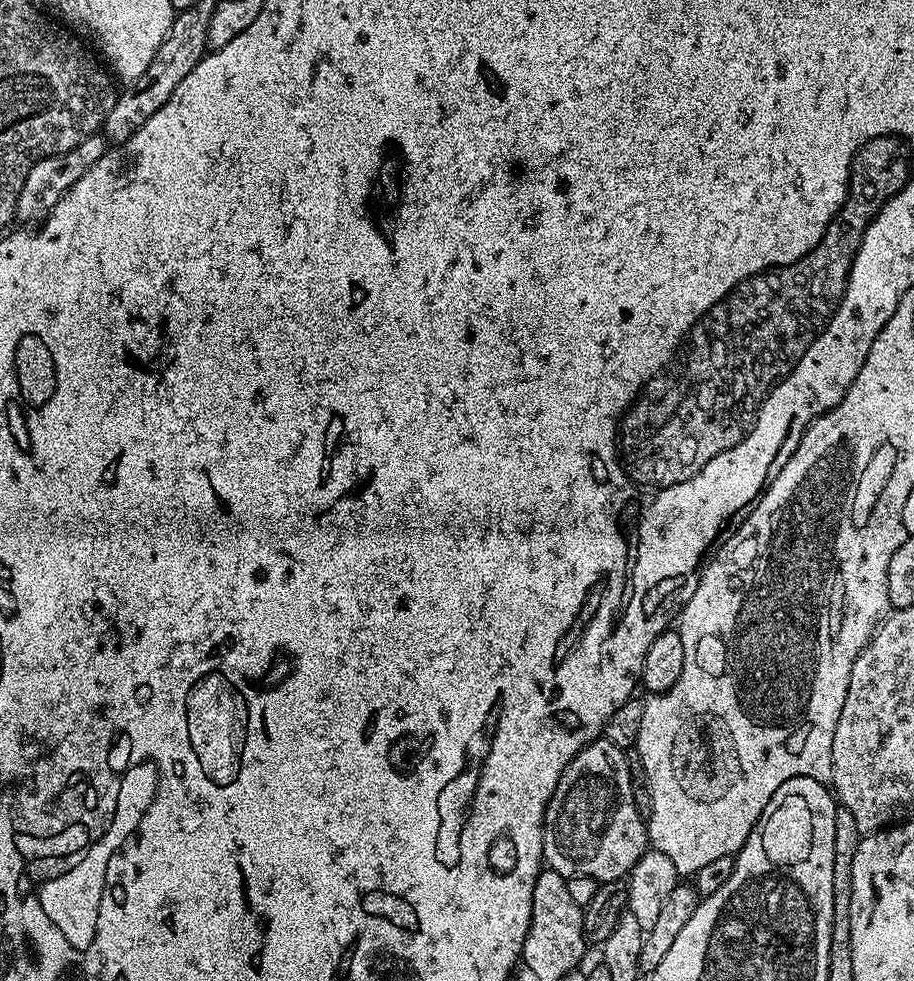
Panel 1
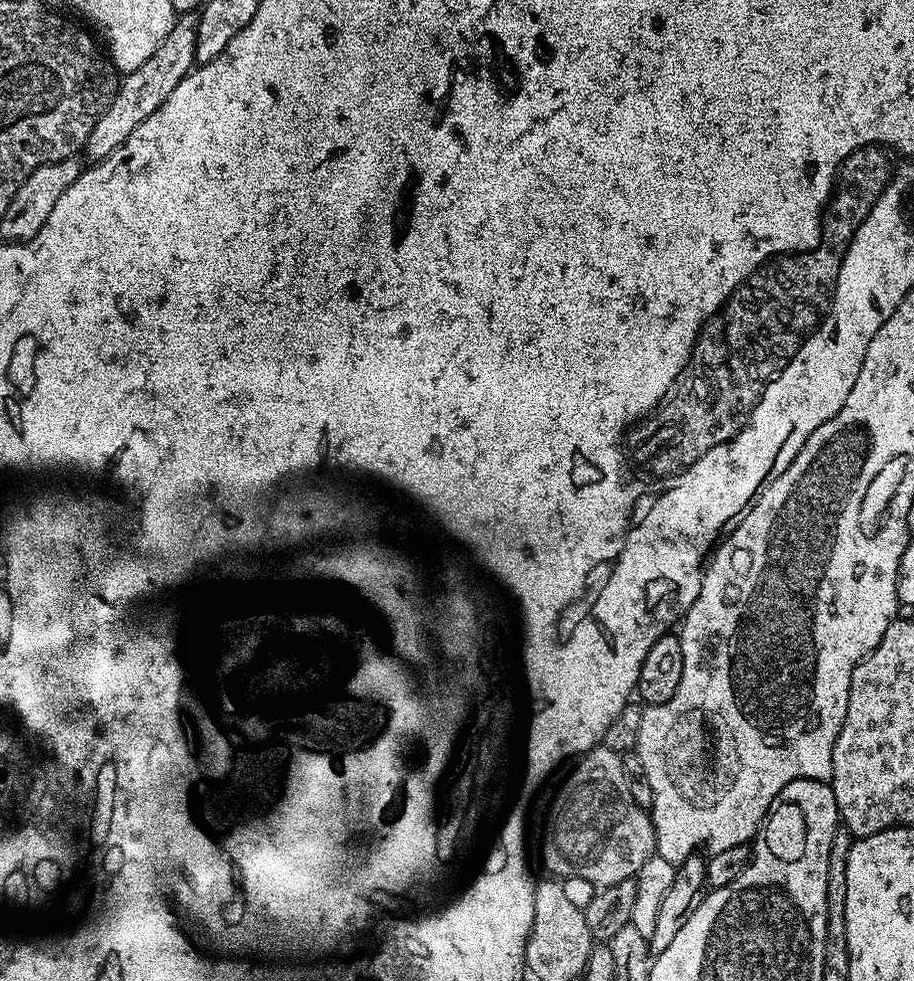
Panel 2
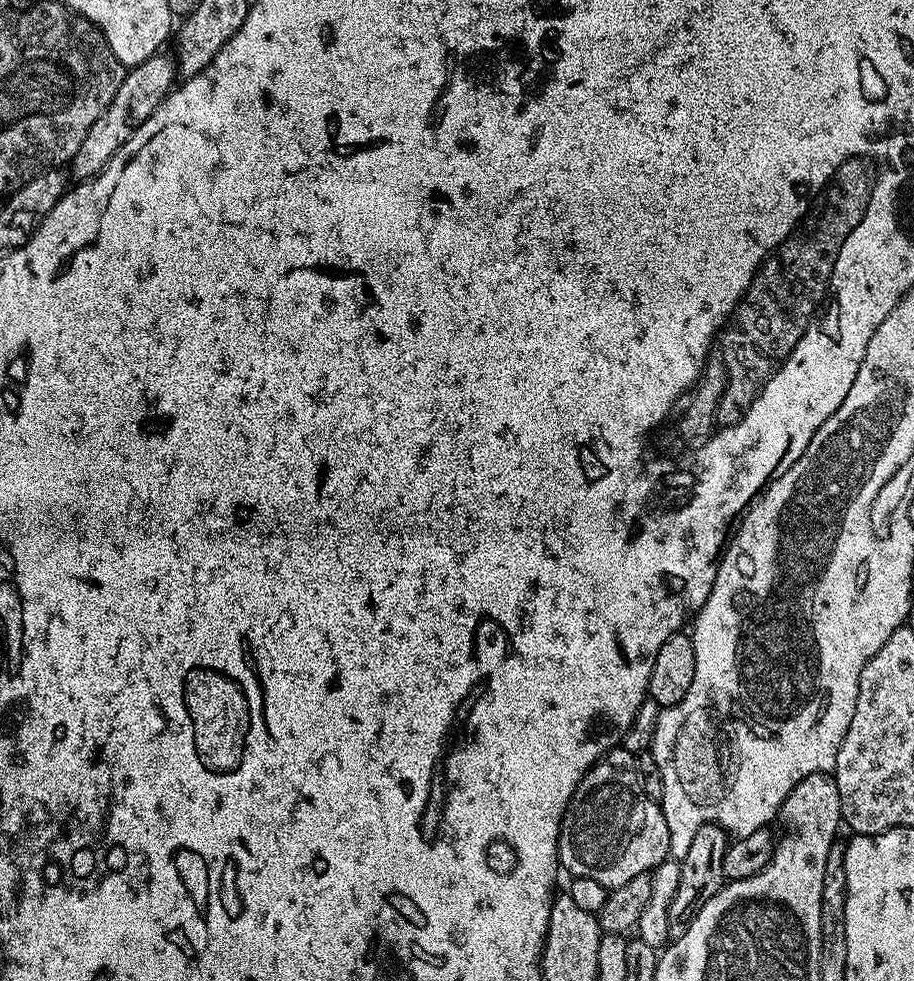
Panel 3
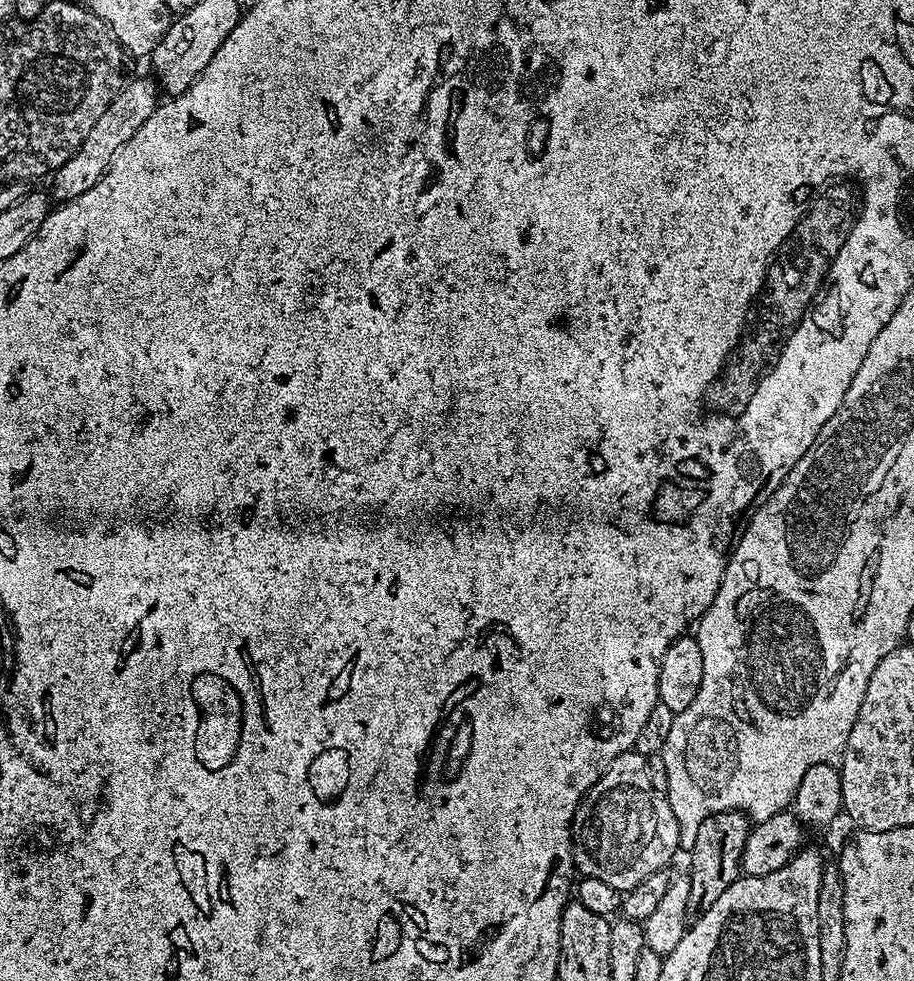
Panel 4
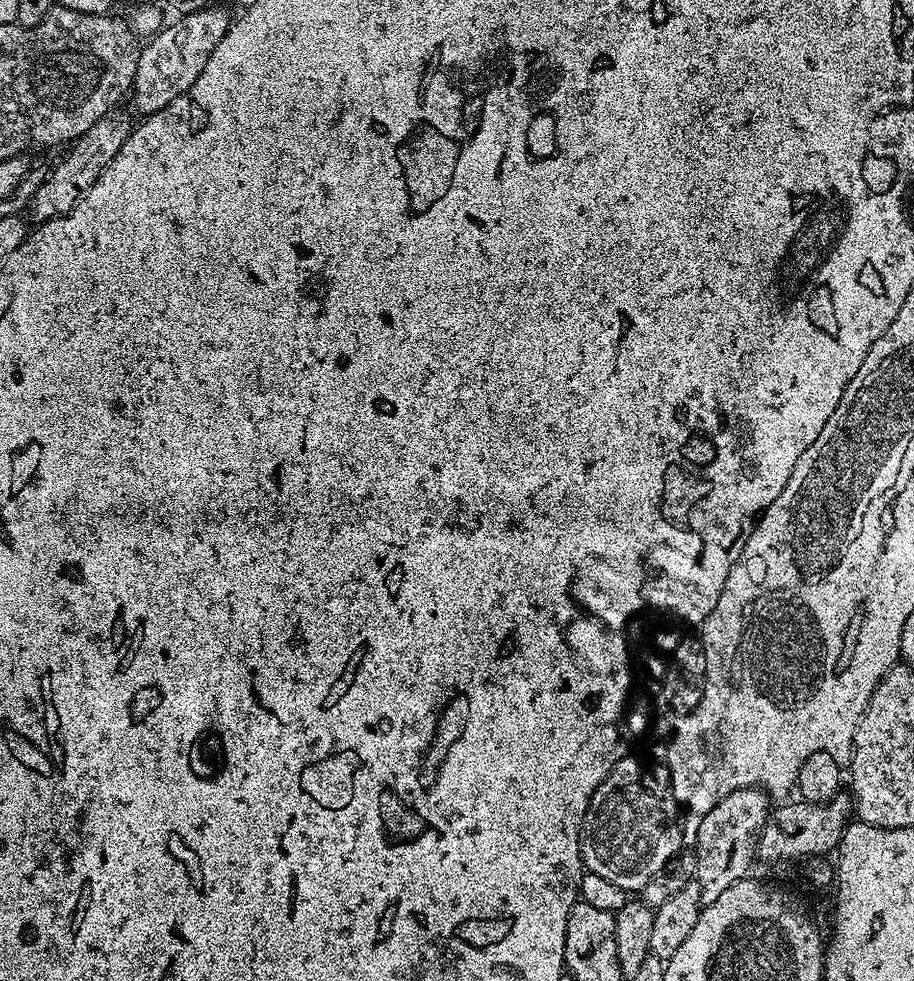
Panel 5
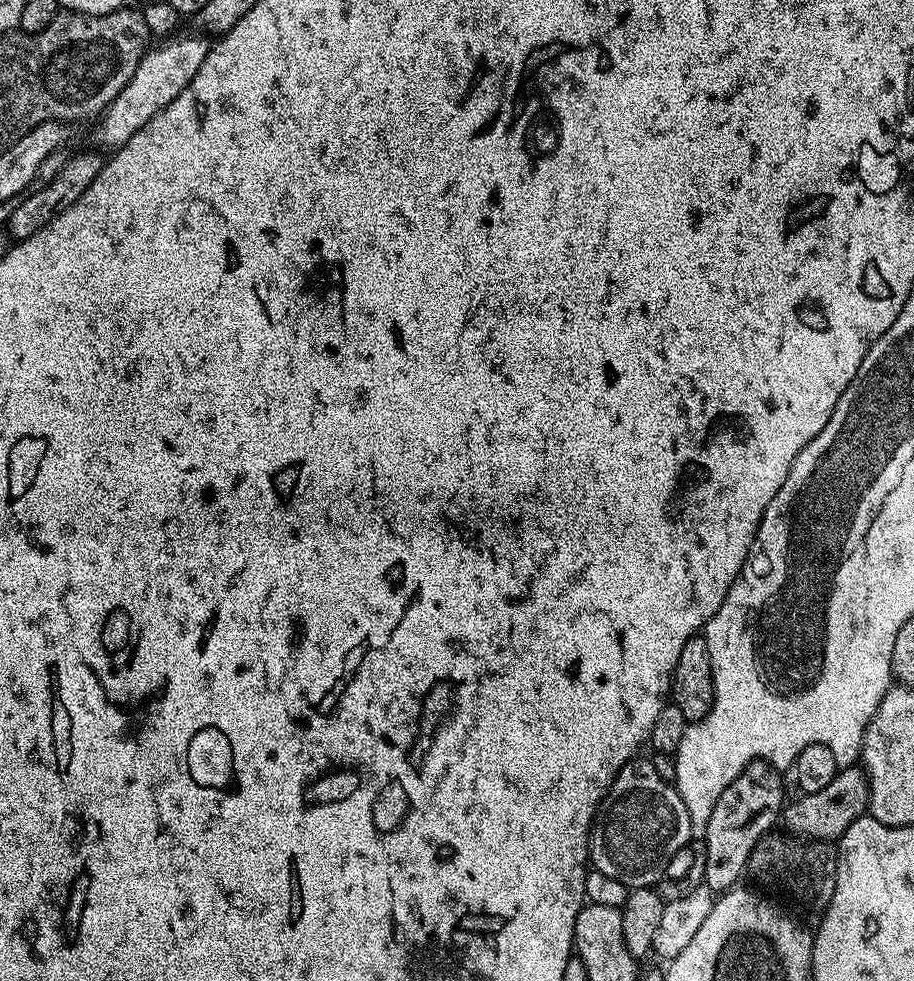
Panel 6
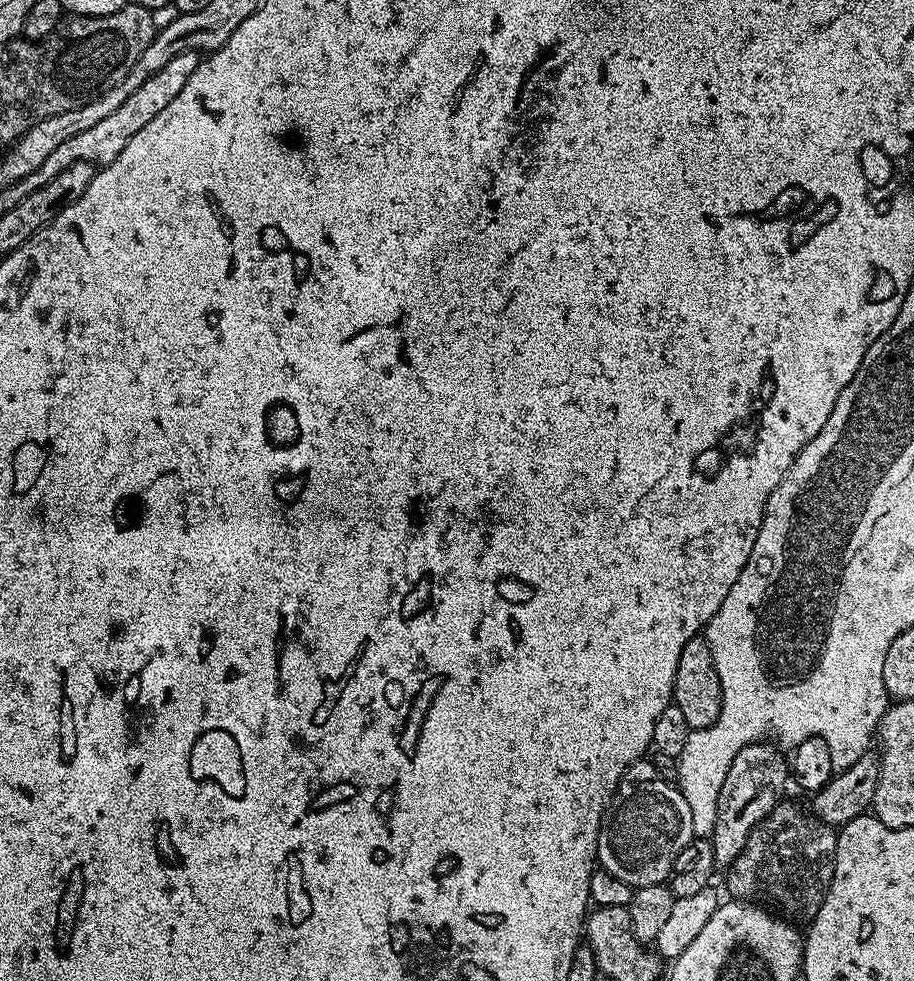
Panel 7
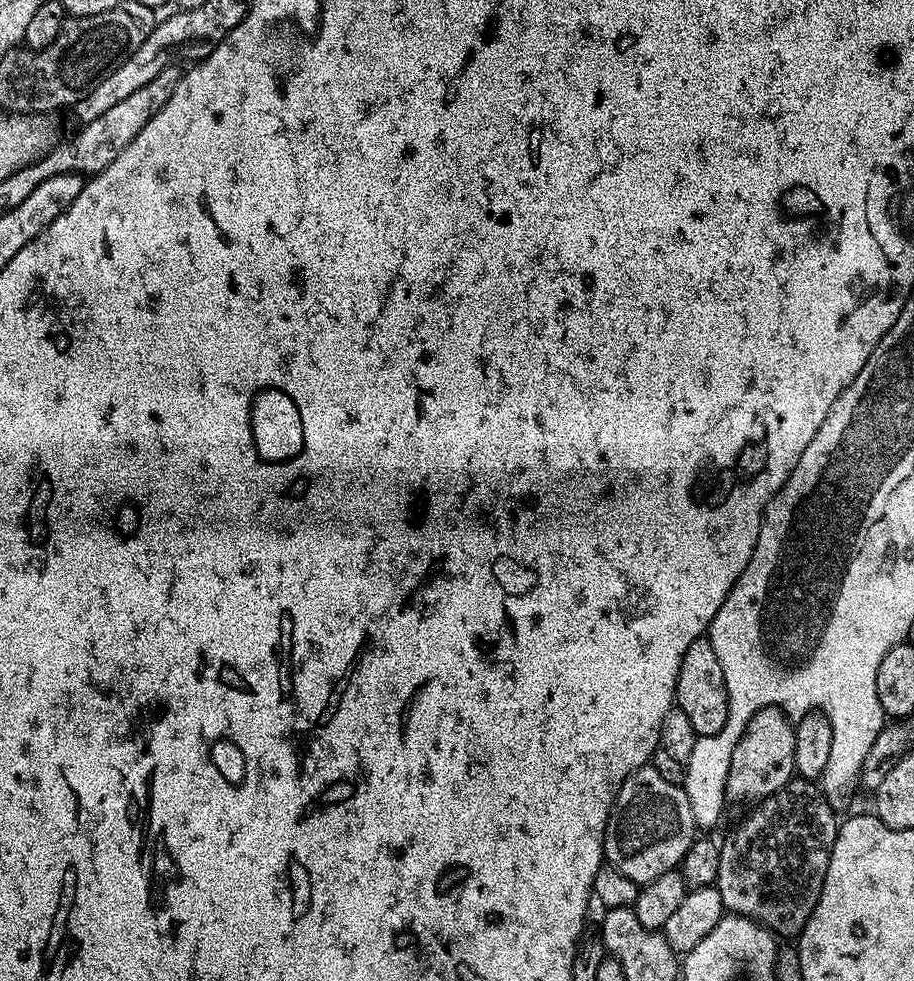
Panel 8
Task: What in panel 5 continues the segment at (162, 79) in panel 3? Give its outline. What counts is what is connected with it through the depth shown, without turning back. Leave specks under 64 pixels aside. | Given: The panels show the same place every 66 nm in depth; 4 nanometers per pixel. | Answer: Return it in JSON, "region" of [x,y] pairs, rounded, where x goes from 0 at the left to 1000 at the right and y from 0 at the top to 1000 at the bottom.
{"region":[[[119,116],[113,118],[107,124],[103,124],[103,128],[98,128],[98,133],[94,133],[94,137],[90,137],[84,143],[79,144],[77,150],[71,154],[75,155],[61,168],[56,168],[53,180],[48,182],[46,190],[42,190],[42,194],[33,205],[36,225],[39,223],[39,226],[47,226],[57,224],[61,220],[71,220],[73,216],[81,214],[81,210],[85,210],[85,206],[90,206],[94,194],[98,194],[98,190],[103,190],[103,186],[107,186],[112,173],[116,173],[116,169],[120,169],[125,157],[129,157],[129,153],[133,153],[138,141],[147,129],[146,123],[140,123],[138,119],[131,118],[128,122],[125,119],[126,117]]]}

